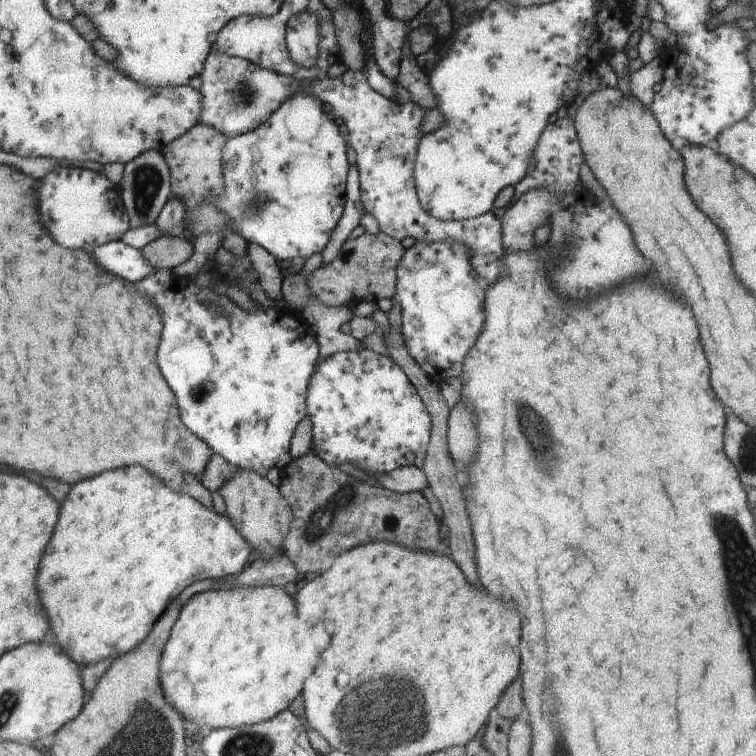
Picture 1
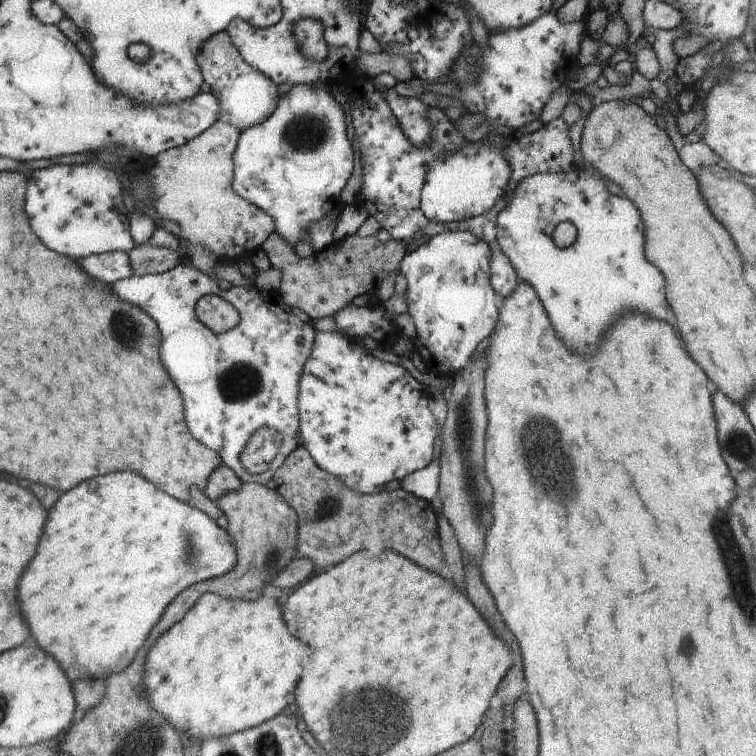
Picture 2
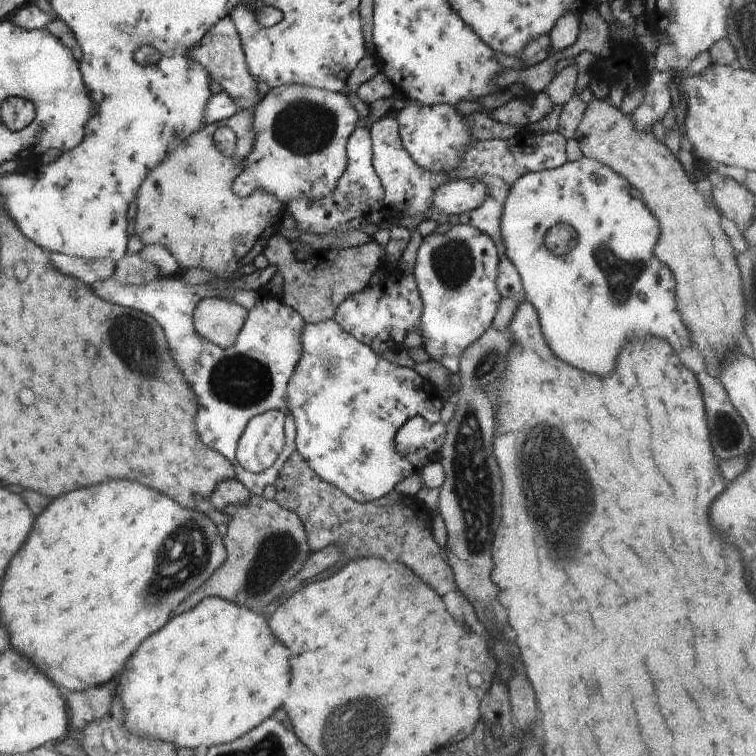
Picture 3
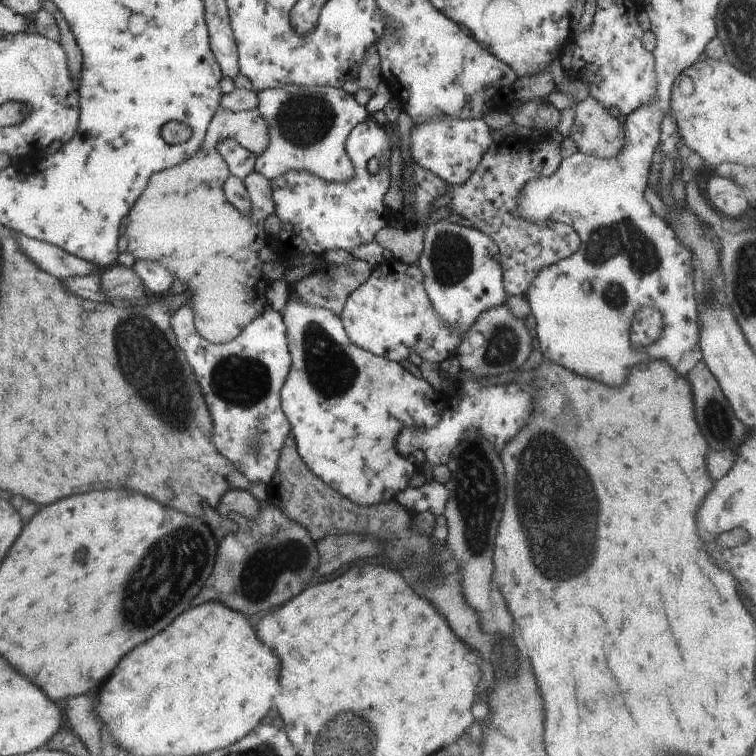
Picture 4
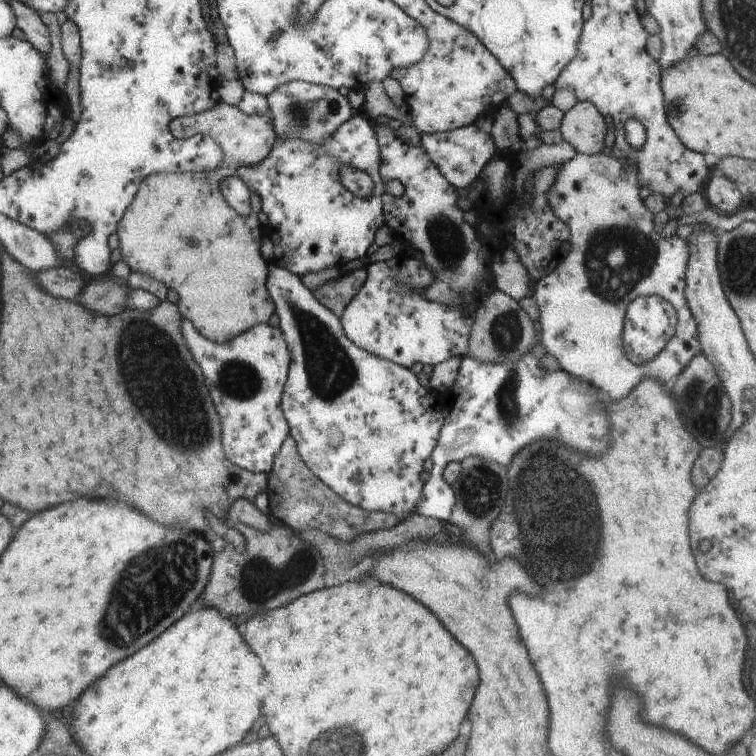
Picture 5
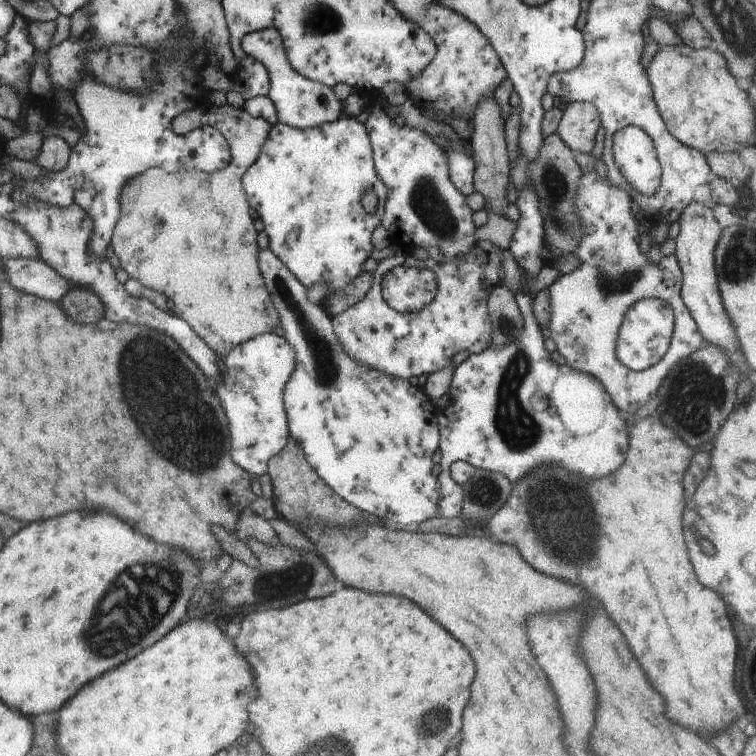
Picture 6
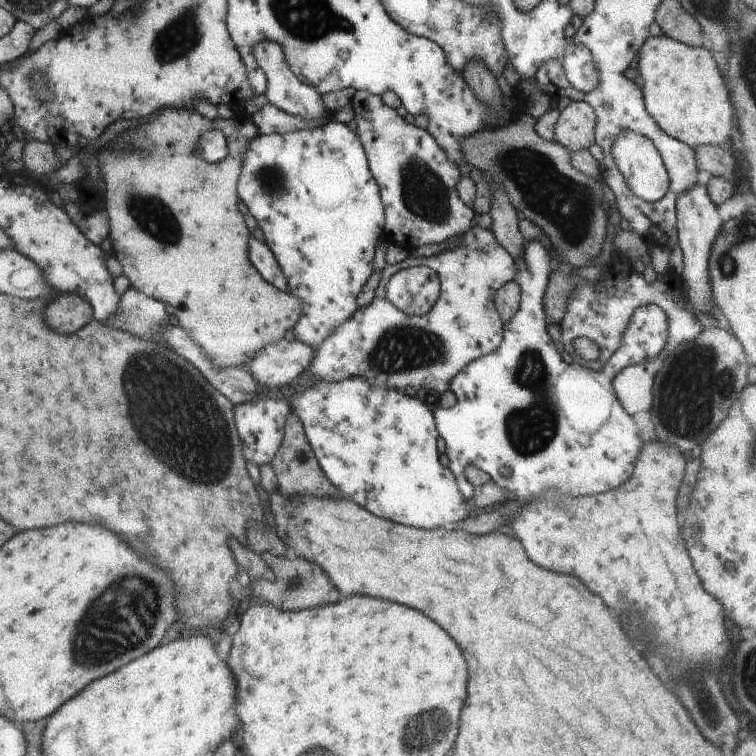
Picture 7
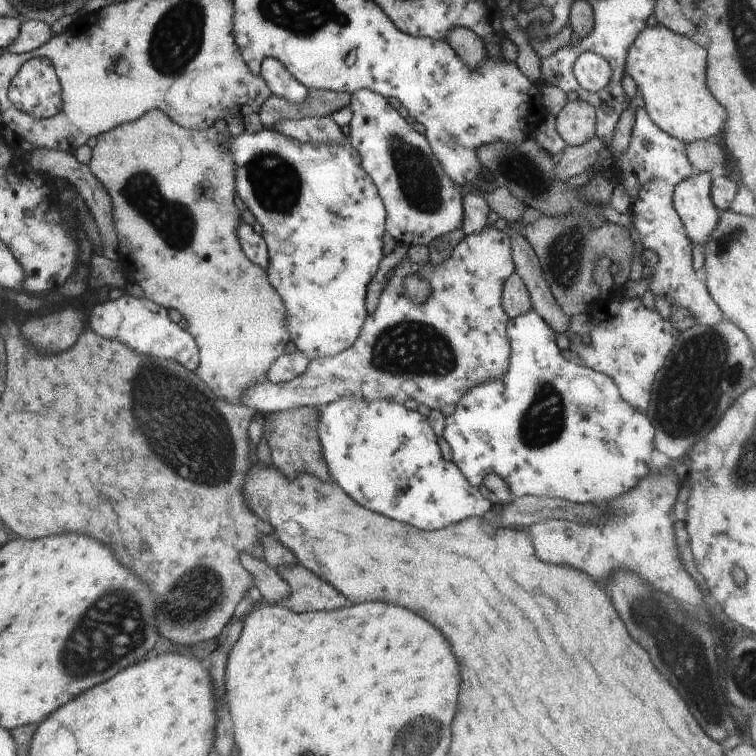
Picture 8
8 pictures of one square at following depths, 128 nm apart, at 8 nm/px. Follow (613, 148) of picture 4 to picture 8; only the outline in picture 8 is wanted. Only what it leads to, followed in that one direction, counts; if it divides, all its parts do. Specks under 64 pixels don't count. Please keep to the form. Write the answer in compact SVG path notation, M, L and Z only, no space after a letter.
M582 99L568 101L557 115L557 131L567 145L577 147L596 135L595 122L591 104Z

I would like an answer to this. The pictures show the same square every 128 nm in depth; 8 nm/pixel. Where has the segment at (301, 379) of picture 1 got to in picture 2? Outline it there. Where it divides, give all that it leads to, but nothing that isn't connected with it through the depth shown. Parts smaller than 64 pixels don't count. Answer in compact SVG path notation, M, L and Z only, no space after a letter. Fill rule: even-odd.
M188 260L182 261L176 268L164 272L132 276L118 280L112 286L112 292L126 302L140 306L146 314L158 324L161 333L162 348L160 356L164 368L172 376L172 382L178 386L182 394L185 424L192 437L204 446L208 446L220 456L241 482L258 482L266 485L274 477L276 470L284 464L284 460L298 447L298 431L300 412L296 408L298 396L298 378L304 370L304 364L310 358L314 347L317 330L314 322L299 309L286 305L276 291L264 291L246 286L227 287L217 285L198 268L191 266ZM216 295L232 304L239 314L240 322L225 334L214 334L206 324L196 317L195 306L200 298ZM260 428L272 428L282 436L282 444L278 454L270 462L270 468L261 474L250 474L244 470L240 462L240 454L254 432Z

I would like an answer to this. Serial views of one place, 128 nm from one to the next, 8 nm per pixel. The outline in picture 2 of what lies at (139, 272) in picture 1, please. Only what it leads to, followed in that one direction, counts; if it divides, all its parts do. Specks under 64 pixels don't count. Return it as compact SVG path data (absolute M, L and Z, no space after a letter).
M115 251L91 255L78 260L78 266L82 266L90 278L104 284L113 284L133 276L128 252Z

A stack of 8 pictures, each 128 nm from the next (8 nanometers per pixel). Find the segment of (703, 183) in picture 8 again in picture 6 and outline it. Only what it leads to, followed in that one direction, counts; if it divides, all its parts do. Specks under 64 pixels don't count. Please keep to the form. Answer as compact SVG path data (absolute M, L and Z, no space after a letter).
M692 201L679 216L680 232L676 239L675 255L683 274L681 297L698 330L706 342L719 346L728 356L729 361L741 372L741 380L746 375L746 366L742 354L738 351L739 340L730 317L724 308L714 264L715 248L722 232L721 224L716 220L713 210L704 203Z

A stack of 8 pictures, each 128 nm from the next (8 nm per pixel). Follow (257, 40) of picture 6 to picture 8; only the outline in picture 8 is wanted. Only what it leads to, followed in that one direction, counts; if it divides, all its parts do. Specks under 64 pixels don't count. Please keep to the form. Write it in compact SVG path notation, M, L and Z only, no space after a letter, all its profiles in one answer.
M265 58L261 62L259 75L266 81L272 95L293 102L294 105L307 100L309 88L298 82L277 58Z

